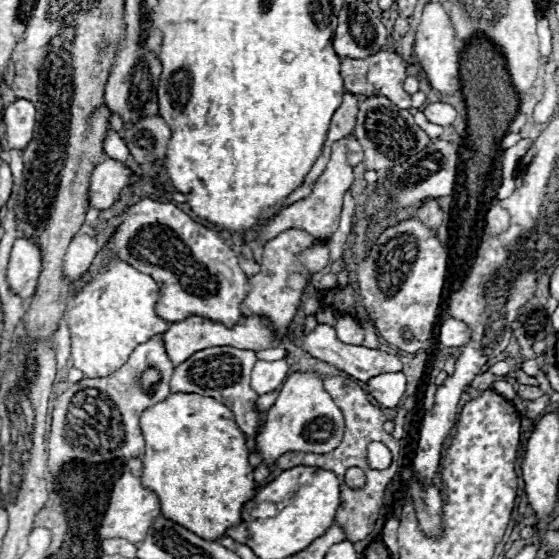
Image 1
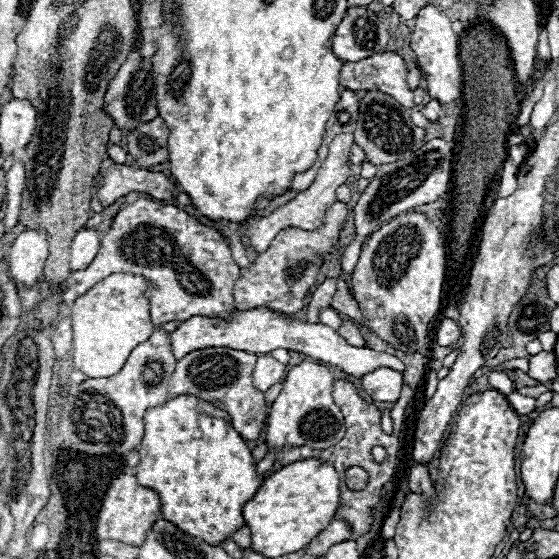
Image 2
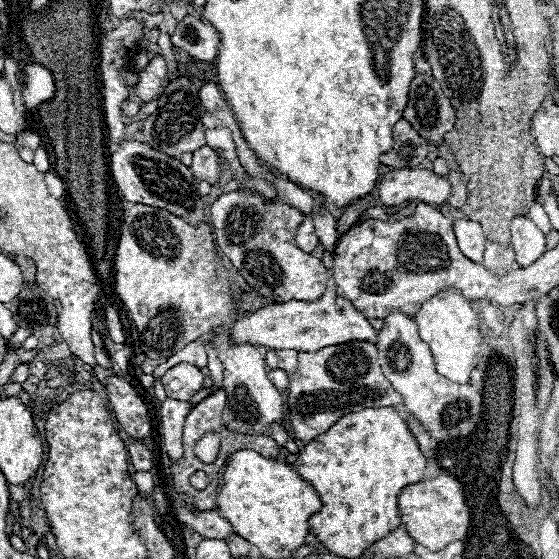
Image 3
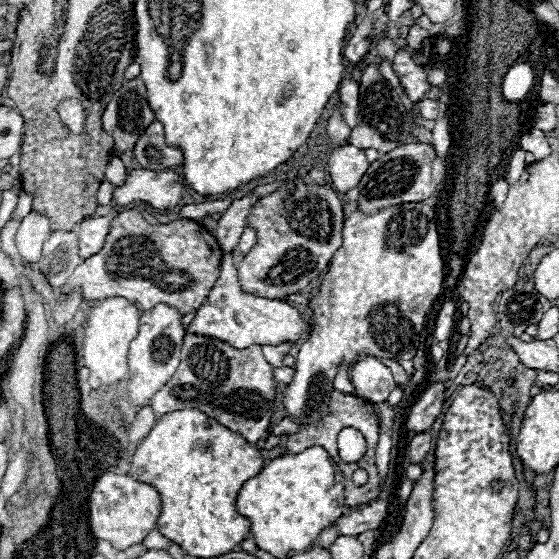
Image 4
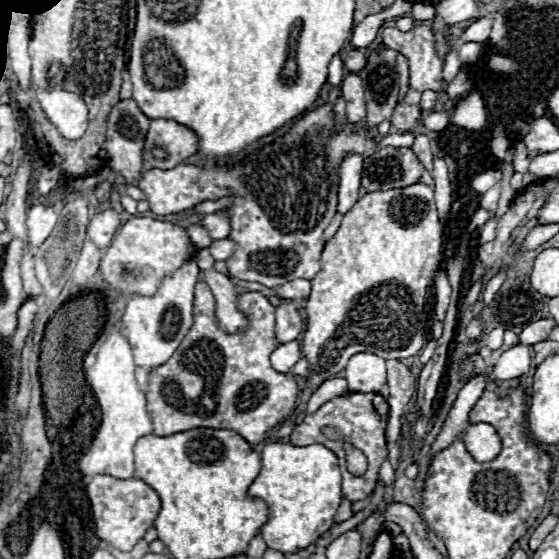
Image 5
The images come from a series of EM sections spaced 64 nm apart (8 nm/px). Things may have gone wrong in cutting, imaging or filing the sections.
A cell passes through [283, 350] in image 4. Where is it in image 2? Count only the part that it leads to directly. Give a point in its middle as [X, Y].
[268, 372]

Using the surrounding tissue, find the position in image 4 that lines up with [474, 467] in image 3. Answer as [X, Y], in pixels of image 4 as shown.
[84, 467]

